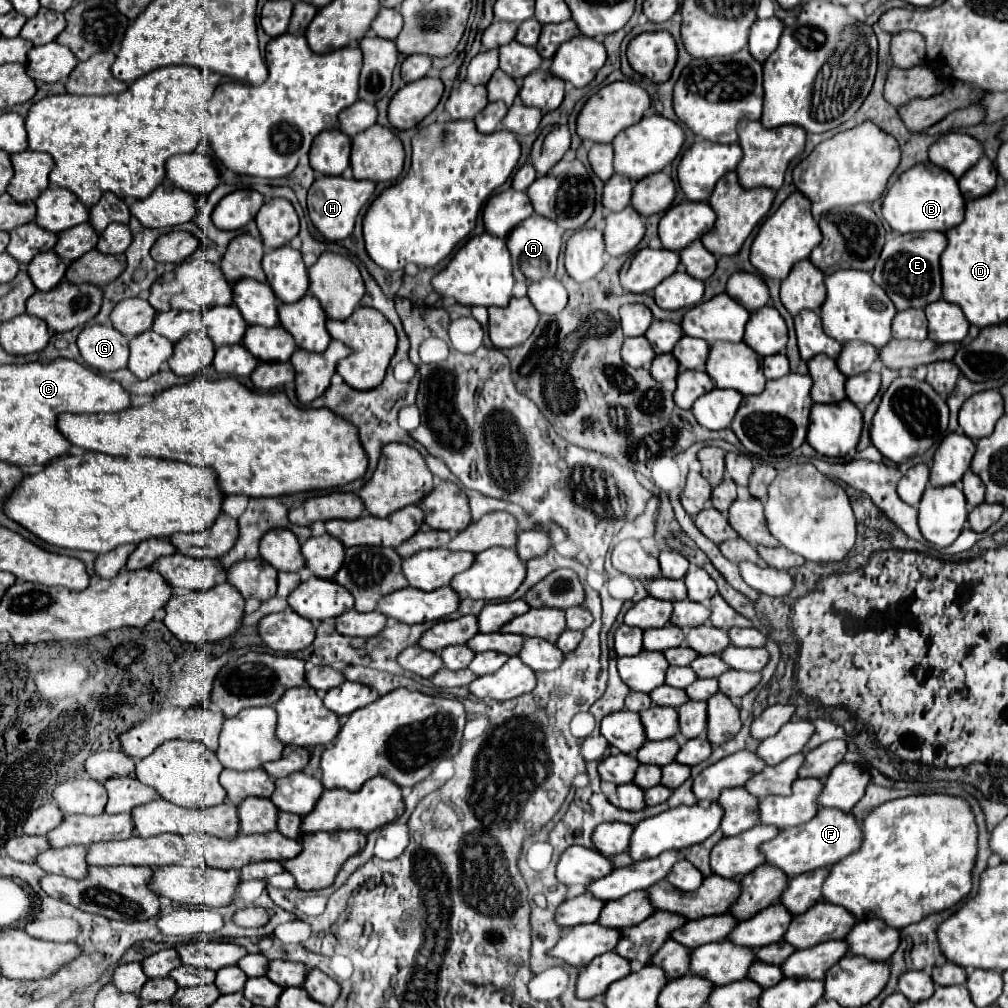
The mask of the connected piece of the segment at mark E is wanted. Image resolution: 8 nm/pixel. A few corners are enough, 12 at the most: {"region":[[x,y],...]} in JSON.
{"region":[[945,233],[897,235],[873,269],[897,311],[941,299]]}

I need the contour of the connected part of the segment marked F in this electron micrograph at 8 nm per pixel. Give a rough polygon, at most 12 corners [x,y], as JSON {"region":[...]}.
{"region":[[819,809],[759,847],[795,877],[859,849],[851,813]]}

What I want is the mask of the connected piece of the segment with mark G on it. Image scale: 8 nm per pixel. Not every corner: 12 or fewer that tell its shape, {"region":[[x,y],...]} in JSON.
{"region":[[91,325],[77,347],[97,371],[127,367],[129,341],[111,325]]}

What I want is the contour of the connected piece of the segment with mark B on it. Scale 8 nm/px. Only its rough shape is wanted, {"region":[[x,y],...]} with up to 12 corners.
{"region":[[919,163],[887,189],[899,233],[949,231],[965,219],[957,179]]}

